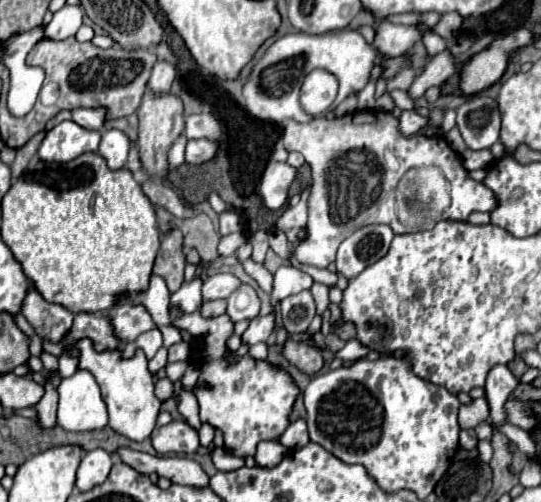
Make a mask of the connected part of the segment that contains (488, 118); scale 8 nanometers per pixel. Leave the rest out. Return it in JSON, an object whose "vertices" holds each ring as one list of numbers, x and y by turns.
{"vertices":[[476,96,458,108,458,128,470,150,484,150,498,142,500,112,492,98]]}

